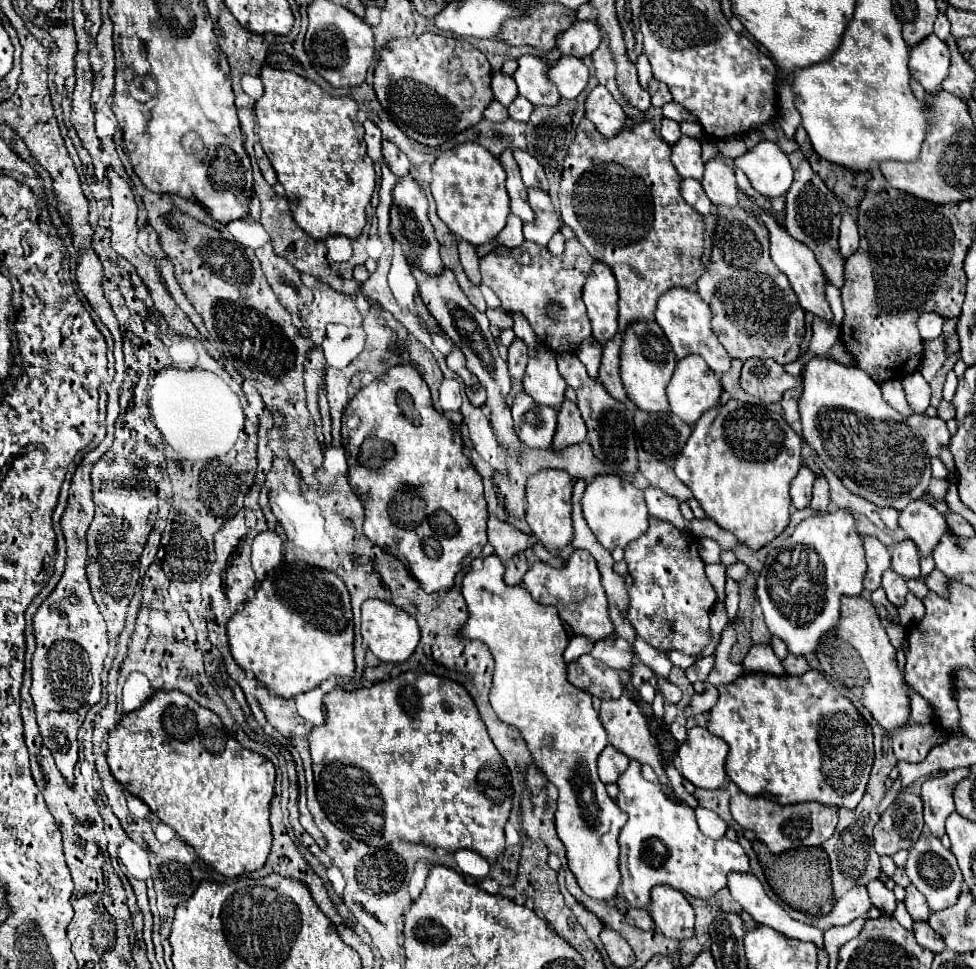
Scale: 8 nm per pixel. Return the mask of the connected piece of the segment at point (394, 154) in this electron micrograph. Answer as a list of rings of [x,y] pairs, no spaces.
[[[383,141],[383,159],[387,163],[387,167],[397,175],[407,175],[409,173],[409,159],[407,155],[403,155],[403,151],[399,151],[395,145],[391,145],[389,141]]]

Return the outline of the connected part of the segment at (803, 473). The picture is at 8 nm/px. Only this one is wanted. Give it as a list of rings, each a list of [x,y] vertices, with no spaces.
[[[801,467],[797,477],[791,481],[791,501],[795,509],[805,509],[809,507],[811,493],[813,493],[813,483],[815,483],[815,473],[809,467]]]

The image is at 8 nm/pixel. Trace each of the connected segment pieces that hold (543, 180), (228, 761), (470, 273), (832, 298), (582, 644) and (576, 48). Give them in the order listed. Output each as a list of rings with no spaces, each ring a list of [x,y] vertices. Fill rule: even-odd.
[[[513,149],[513,157],[515,161],[519,163],[519,169],[521,169],[521,177],[523,177],[523,183],[525,187],[541,187],[541,189],[549,189],[547,185],[547,177],[545,177],[545,171],[543,167],[537,163],[537,159],[533,159],[527,151],[523,149]]]
[[[157,691],[149,701],[145,701],[145,705],[141,705],[137,711],[131,711],[127,713],[119,723],[117,727],[109,733],[109,739],[107,739],[107,745],[109,745],[109,751],[107,751],[107,763],[111,767],[111,773],[113,777],[129,791],[133,793],[135,797],[143,799],[149,809],[163,821],[167,823],[185,843],[189,843],[197,855],[209,863],[215,871],[219,871],[221,875],[225,877],[237,877],[241,873],[249,873],[249,871],[257,871],[265,865],[267,857],[269,857],[269,851],[271,851],[271,843],[273,843],[273,835],[271,835],[271,823],[269,823],[269,805],[271,805],[271,799],[273,799],[273,787],[275,787],[275,767],[273,763],[269,763],[267,759],[261,759],[263,763],[259,765],[259,761],[251,763],[249,761],[249,769],[247,765],[243,763],[243,747],[225,731],[223,723],[219,721],[219,717],[209,711],[209,709],[203,709],[199,703],[191,701],[191,697],[179,693],[179,691]]]
[[[463,239],[459,241],[459,261],[467,273],[467,277],[471,279],[471,283],[479,285],[481,283],[481,275],[479,275],[479,255],[477,255],[477,247],[471,247],[469,243],[463,243]]]
[[[825,281],[825,295],[827,295],[827,303],[829,303],[829,307],[831,307],[831,311],[834,315],[833,322],[840,328],[844,317],[840,289],[833,287],[833,283]]]
[[[579,635],[579,637],[571,637],[571,641],[569,641],[569,645],[567,645],[565,653],[563,653],[565,663],[571,663],[571,661],[579,659],[583,653],[589,653],[591,647],[593,647],[593,643],[591,643],[591,639],[587,639],[585,635],[583,635],[583,637],[581,637],[581,635]]]
[[[575,21],[567,31],[557,35],[557,49],[561,55],[573,57],[587,57],[591,55],[601,43],[601,29],[593,21]]]

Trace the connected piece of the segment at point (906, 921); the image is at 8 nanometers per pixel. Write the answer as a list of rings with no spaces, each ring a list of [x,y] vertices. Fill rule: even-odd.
[[[901,901],[901,903],[897,903],[897,909],[895,909],[895,913],[893,913],[893,917],[905,927],[905,929],[911,929],[911,925],[913,925],[913,919],[911,919],[911,915],[909,915],[909,911],[905,909],[905,903]]]

